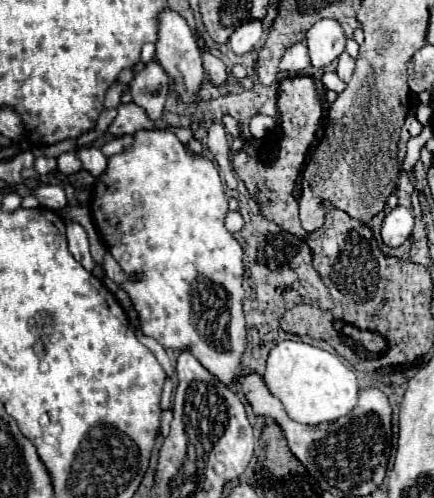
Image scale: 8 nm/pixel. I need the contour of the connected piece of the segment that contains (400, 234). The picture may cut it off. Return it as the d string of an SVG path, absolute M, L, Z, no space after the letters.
M396 206L392 208L386 216L384 216L384 222L382 222L382 228L380 228L380 236L382 236L382 242L388 246L388 248L398 248L404 244L404 240L412 234L412 228L414 228L414 210L412 208L406 208L406 206Z

